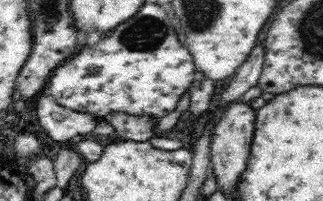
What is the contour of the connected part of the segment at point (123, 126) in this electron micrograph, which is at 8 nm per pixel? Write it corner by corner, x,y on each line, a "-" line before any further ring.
113,113
103,118
112,124
116,130
109,142
117,140
145,142
152,136
157,136
153,131
156,120
153,117
137,117
127,113

